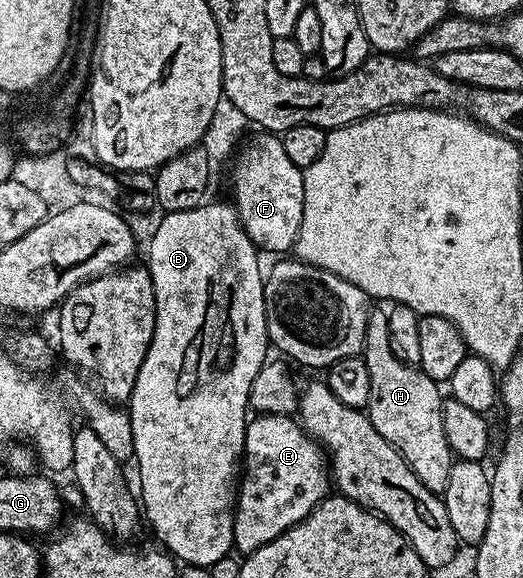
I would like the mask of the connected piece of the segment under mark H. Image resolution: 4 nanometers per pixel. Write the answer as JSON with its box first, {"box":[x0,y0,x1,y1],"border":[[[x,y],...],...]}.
{"box":[362,308,453,495],"border":[[[372,308],[371,317],[367,321],[367,334],[363,344],[362,359],[365,367],[369,367],[369,399],[365,406],[367,418],[373,423],[380,435],[409,463],[409,467],[429,487],[429,491],[440,495],[445,491],[449,483],[449,471],[453,464],[453,454],[449,447],[449,439],[445,435],[445,423],[443,422],[443,403],[445,393],[441,390],[440,382],[429,379],[422,369],[414,365],[406,365],[389,347],[389,331],[387,330],[387,313]]]}

